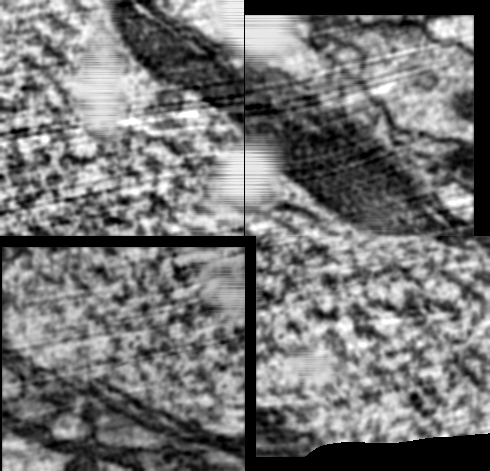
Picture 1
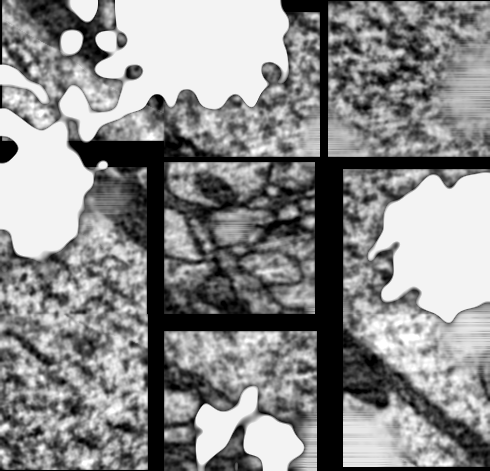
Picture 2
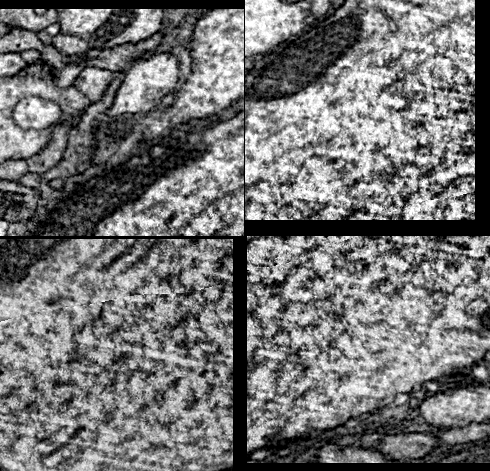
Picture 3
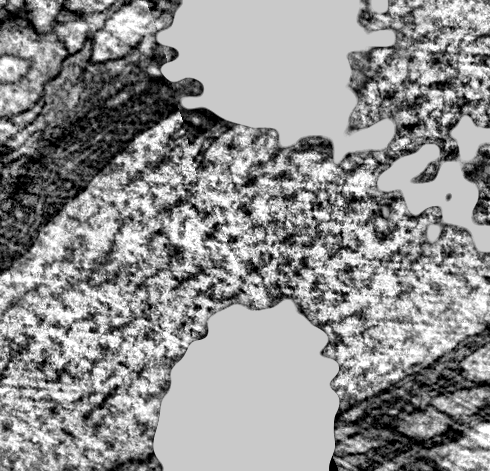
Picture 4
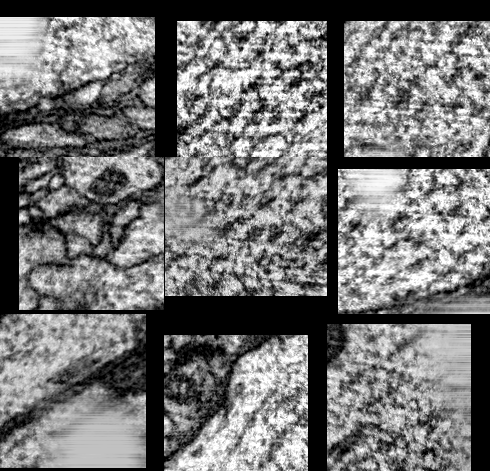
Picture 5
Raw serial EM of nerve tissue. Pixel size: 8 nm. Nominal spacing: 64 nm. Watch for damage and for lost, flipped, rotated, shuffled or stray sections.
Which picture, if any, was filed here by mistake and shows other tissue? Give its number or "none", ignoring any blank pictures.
none

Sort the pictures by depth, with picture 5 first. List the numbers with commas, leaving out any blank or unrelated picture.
5, 2, 3, 4, 1

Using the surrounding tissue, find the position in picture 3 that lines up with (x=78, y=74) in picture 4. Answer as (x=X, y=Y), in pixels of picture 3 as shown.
(x=100, y=124)

